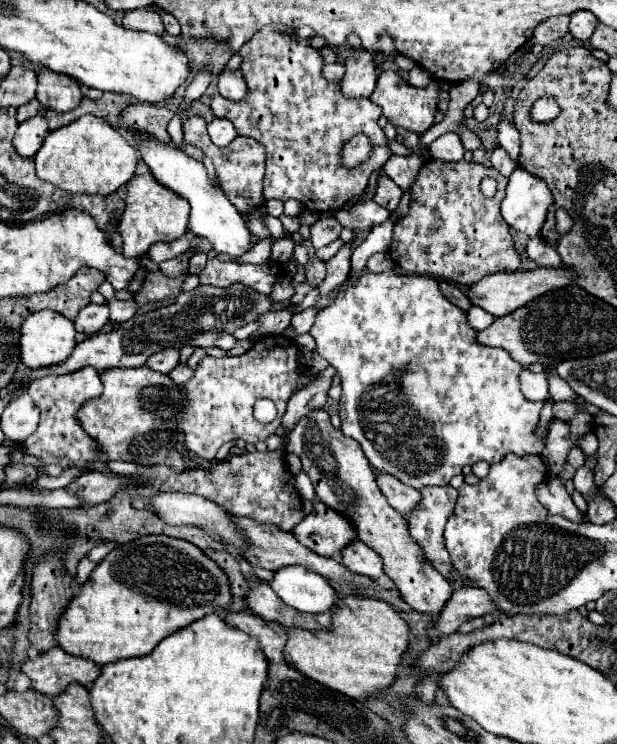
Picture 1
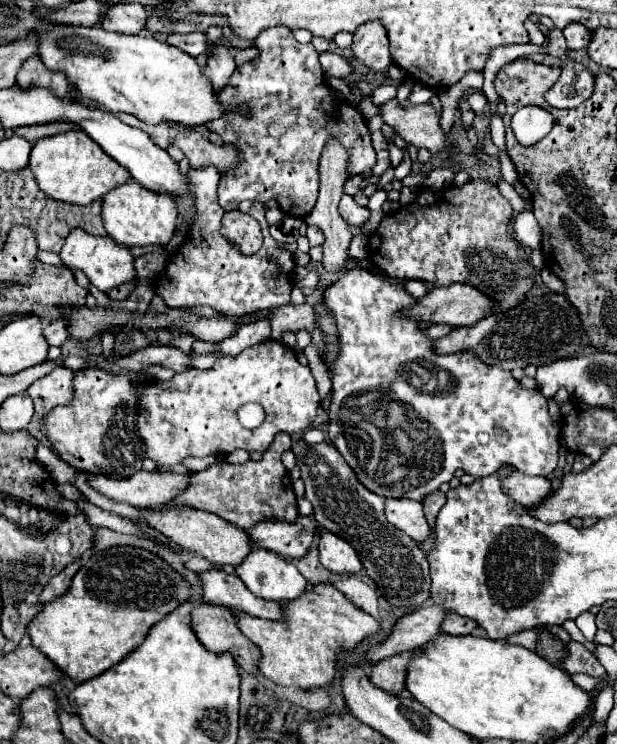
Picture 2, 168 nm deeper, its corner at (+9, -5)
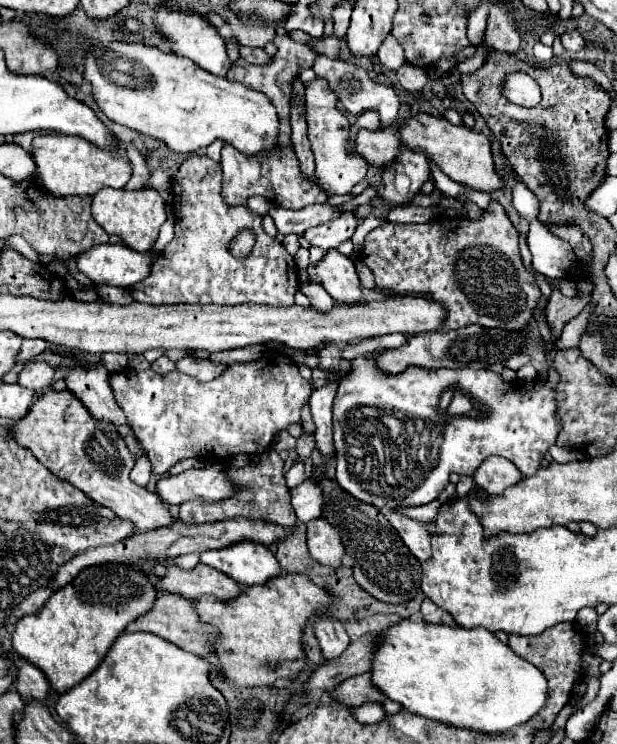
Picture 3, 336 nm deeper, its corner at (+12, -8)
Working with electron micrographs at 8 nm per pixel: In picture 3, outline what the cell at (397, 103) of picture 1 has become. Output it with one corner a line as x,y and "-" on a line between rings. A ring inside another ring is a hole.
426,112
410,114
400,126
398,126
400,142
412,150
420,152
430,158
432,164
436,164
450,180
462,182
470,188
492,192
496,188
502,188
502,180
494,170
494,160
490,156
490,140
478,132
472,132
466,126
454,126
442,116
432,116

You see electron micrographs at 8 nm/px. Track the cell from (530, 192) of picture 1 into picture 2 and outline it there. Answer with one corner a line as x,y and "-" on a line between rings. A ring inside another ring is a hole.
525,211
525,213
519,213
515,215
513,219
513,233
515,233
515,239
529,247
529,249
539,249
539,241
541,241
541,233
539,233
539,223
535,221
535,215

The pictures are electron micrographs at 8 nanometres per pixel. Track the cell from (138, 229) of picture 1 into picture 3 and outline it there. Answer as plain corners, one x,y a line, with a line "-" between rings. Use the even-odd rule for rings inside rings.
102,188
92,200
92,216
108,234
114,234
114,236
122,238
122,242
126,246
130,246
132,250
148,252
158,238
160,226
166,222
164,206
166,204
164,204
162,196
152,188
136,190
136,192

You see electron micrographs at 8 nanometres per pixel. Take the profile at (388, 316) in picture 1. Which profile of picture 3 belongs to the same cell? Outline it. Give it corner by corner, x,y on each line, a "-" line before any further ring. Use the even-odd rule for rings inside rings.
374,350
370,354
364,354
364,356
358,356
354,360
350,360
350,372
344,374
344,378
340,380
340,386
338,386
338,394
334,398
334,418
332,418
332,424
334,424
334,448
336,448
336,460
338,460
338,468
336,468
336,480
338,484
350,492
352,496
356,496
358,500
362,502
368,502
372,506
376,506
378,510
394,510
394,508
410,508
410,506
422,506
422,504
428,504
432,500
436,500
436,496
450,484
450,474
460,474
460,476
474,476
474,472
480,468
480,464
490,458
490,456
504,456
508,458
510,462
514,462
518,466
520,472
524,472
524,476
534,476
540,466
542,466
542,460
544,460
544,454
550,450
550,446
554,446
556,442
556,436
560,432
560,420
556,416
556,402
554,402
554,390
548,386
548,372
544,370
544,384
538,386
528,386
528,384
522,384
522,382
512,382
512,384
506,384
500,374
492,372
492,370
470,370
470,368
460,368
460,370
450,370
450,368
438,368
438,370
428,370
428,368
422,368
422,366
410,366
406,368
404,372
400,374
386,374
378,368
378,354
382,354
384,350
-
454,394
464,394
472,404
474,404
474,410
466,412
466,414
446,414
446,412
440,412
440,406
450,406

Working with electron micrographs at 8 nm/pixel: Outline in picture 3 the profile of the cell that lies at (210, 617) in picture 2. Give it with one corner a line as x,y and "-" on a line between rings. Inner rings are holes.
160,592
158,594
158,600
154,604
154,608
136,618
132,622
132,626
126,628
126,632
136,632
136,630
144,630
144,632
152,632
176,646
180,646
182,650
186,652
192,652
196,656
202,656
202,658
212,658
214,652
216,652
216,640
220,638
220,632
218,628
210,626
210,624
204,624
198,614
196,614
196,608
192,608
194,602
192,600
186,600
178,594
168,594
168,592

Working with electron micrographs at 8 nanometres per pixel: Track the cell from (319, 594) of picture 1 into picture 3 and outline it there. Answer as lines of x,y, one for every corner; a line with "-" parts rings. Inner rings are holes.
240,542
222,550
206,550
200,554
200,562
224,572
240,586
264,586
268,580
282,574
276,556
256,542

